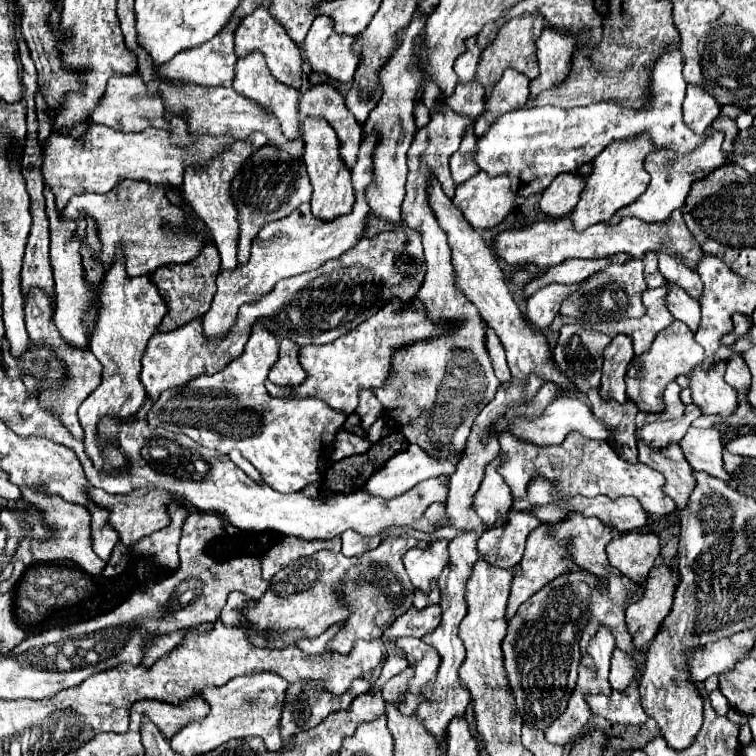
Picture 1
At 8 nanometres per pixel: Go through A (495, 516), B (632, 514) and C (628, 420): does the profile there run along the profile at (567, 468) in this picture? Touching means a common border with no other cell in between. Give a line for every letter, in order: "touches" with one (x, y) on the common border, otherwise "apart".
A: touches (501, 475)
B: touches (613, 498)
C: touches (618, 456)

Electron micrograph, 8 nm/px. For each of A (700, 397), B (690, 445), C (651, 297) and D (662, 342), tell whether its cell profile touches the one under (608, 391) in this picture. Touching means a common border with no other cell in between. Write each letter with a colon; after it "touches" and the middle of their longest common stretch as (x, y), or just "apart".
A: apart
B: apart
C: touches (631, 345)
D: touches (625, 388)

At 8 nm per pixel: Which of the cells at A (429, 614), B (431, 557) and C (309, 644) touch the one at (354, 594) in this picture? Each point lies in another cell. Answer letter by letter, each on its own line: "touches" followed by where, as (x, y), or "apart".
A: touches (394, 620)
B: touches (405, 567)
C: touches (335, 635)

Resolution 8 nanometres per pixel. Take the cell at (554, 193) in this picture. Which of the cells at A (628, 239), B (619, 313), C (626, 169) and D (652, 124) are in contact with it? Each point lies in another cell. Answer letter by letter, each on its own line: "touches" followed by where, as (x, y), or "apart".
A: touches (555, 218)
B: apart
C: touches (578, 198)
D: touches (555, 177)

